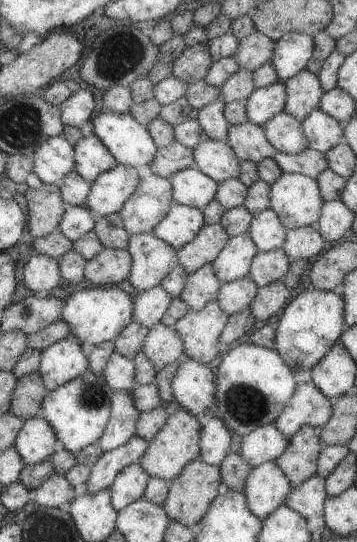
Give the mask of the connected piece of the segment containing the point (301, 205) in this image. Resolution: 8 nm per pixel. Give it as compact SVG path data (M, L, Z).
M282 172L269 184L268 207L287 229L313 226L323 203L315 178Z

